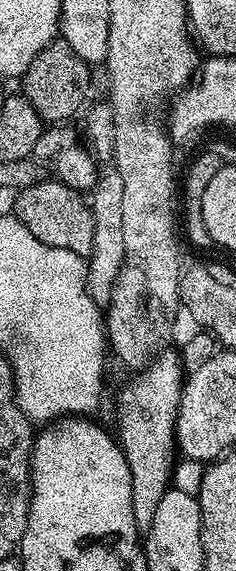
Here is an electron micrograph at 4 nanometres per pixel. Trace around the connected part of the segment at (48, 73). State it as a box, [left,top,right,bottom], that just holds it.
[22,39,92,123]

